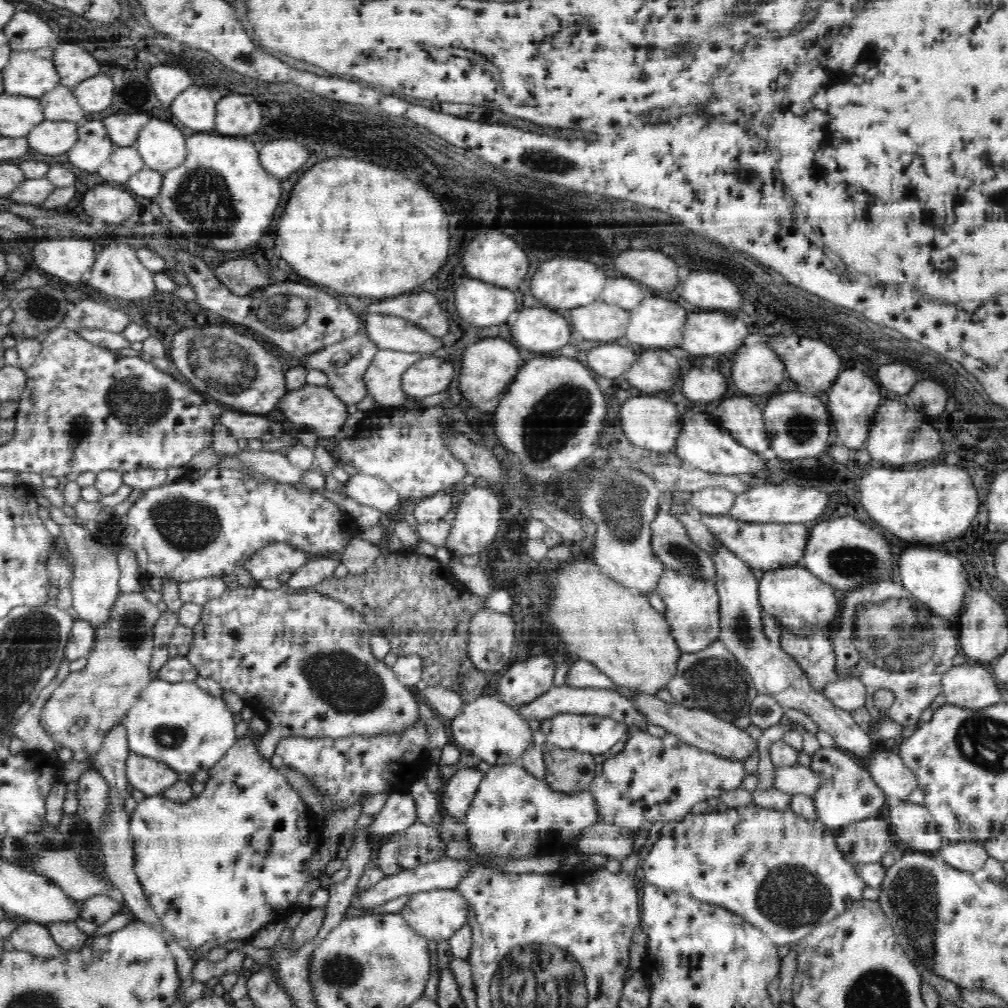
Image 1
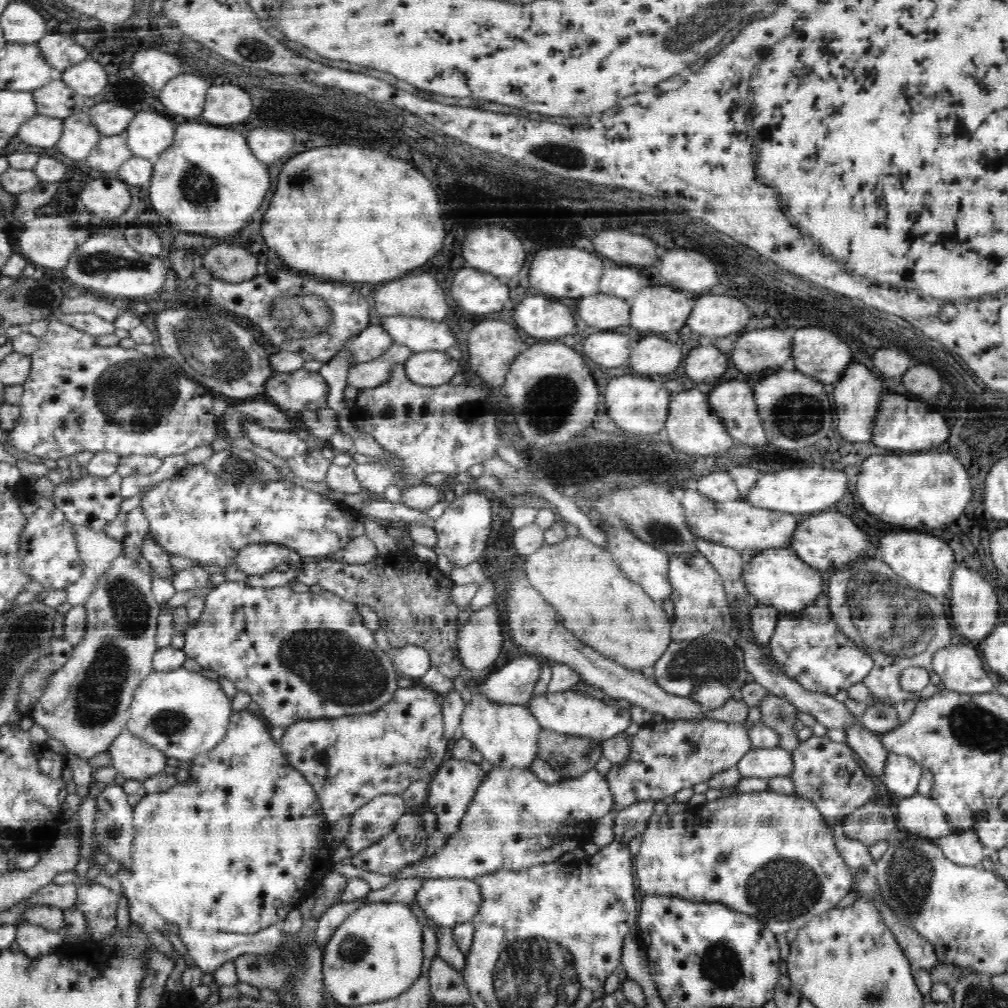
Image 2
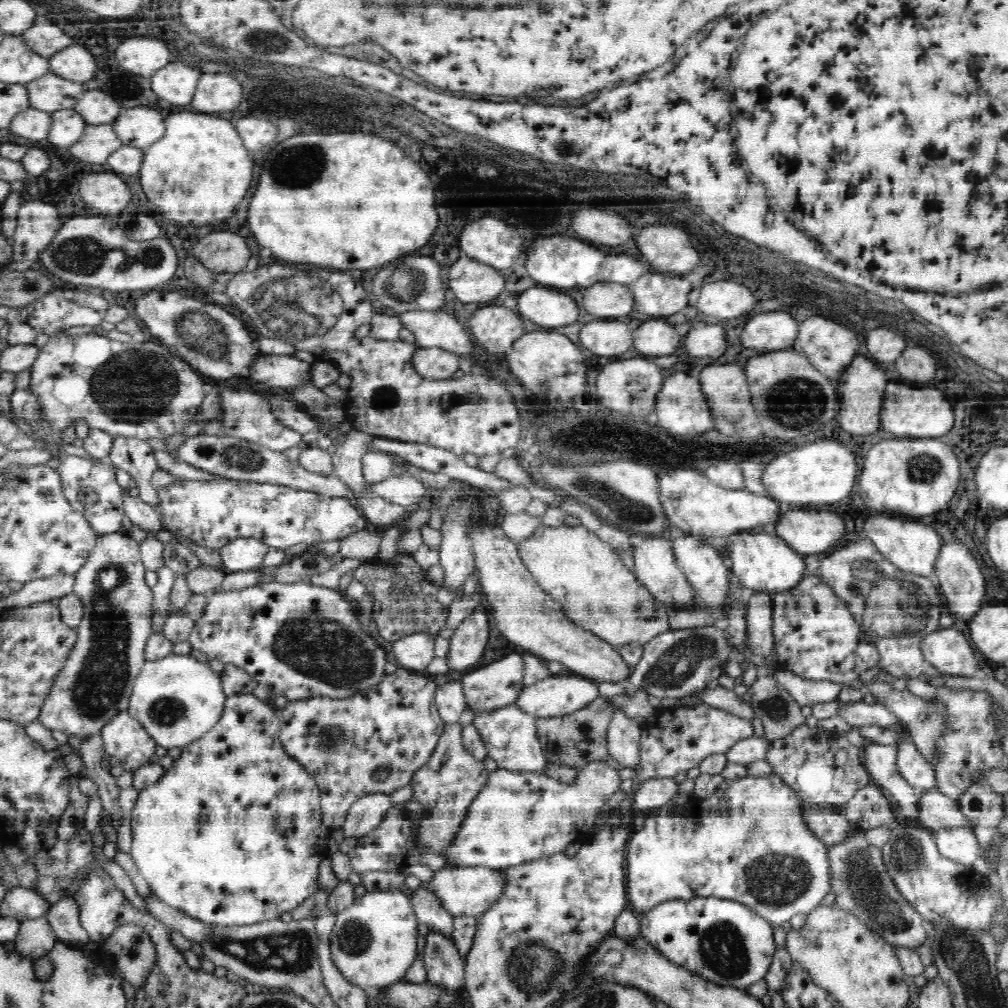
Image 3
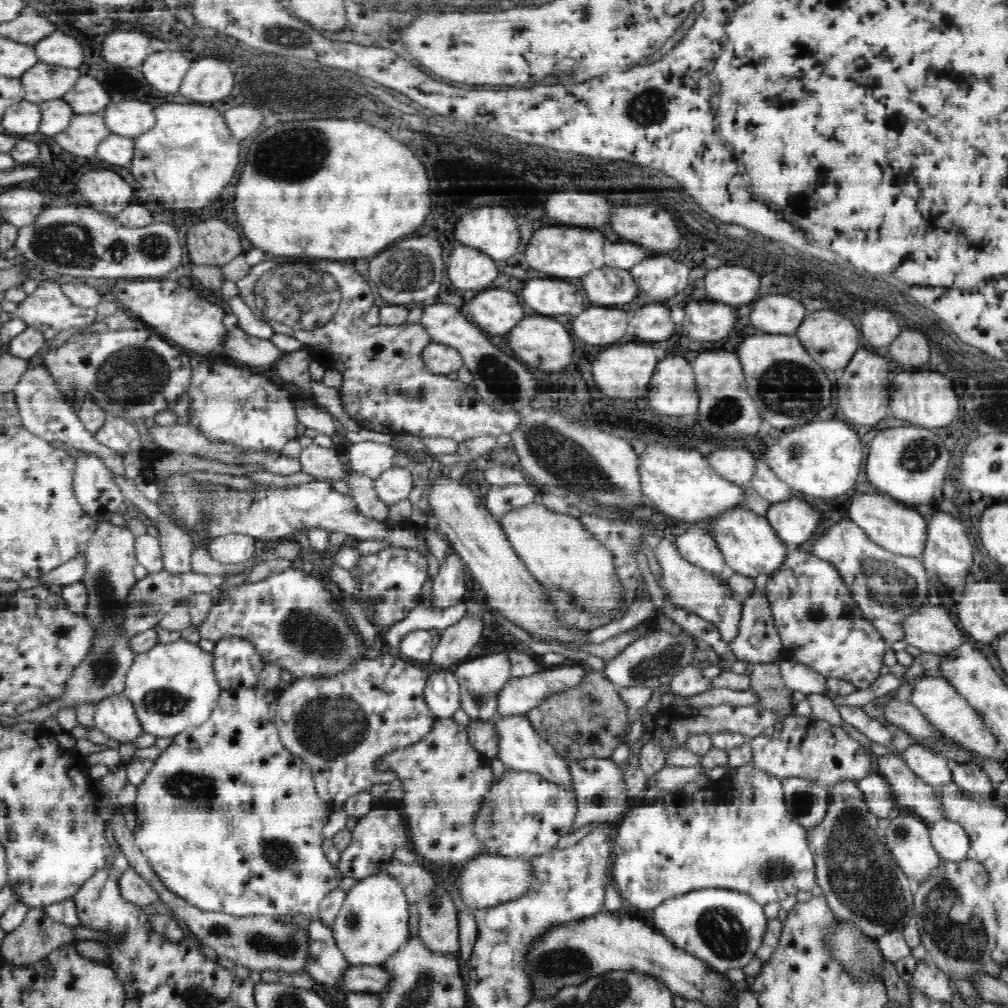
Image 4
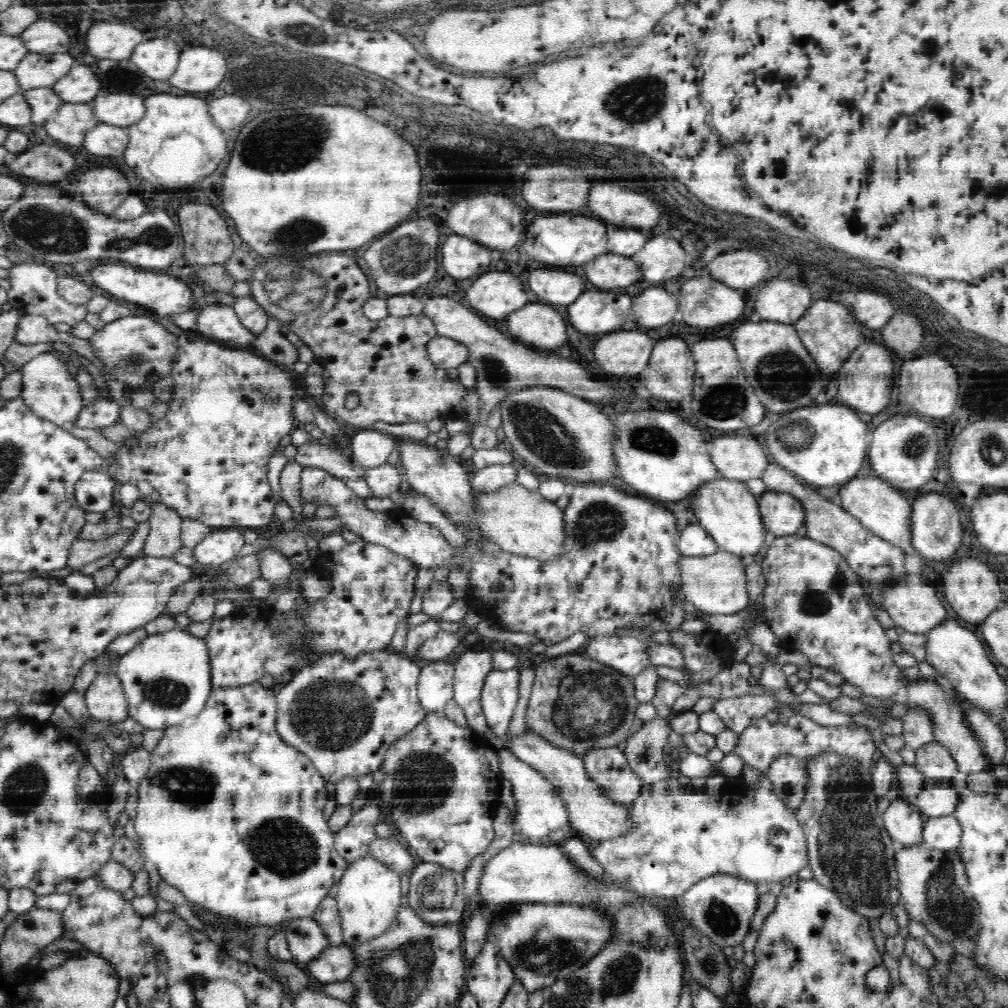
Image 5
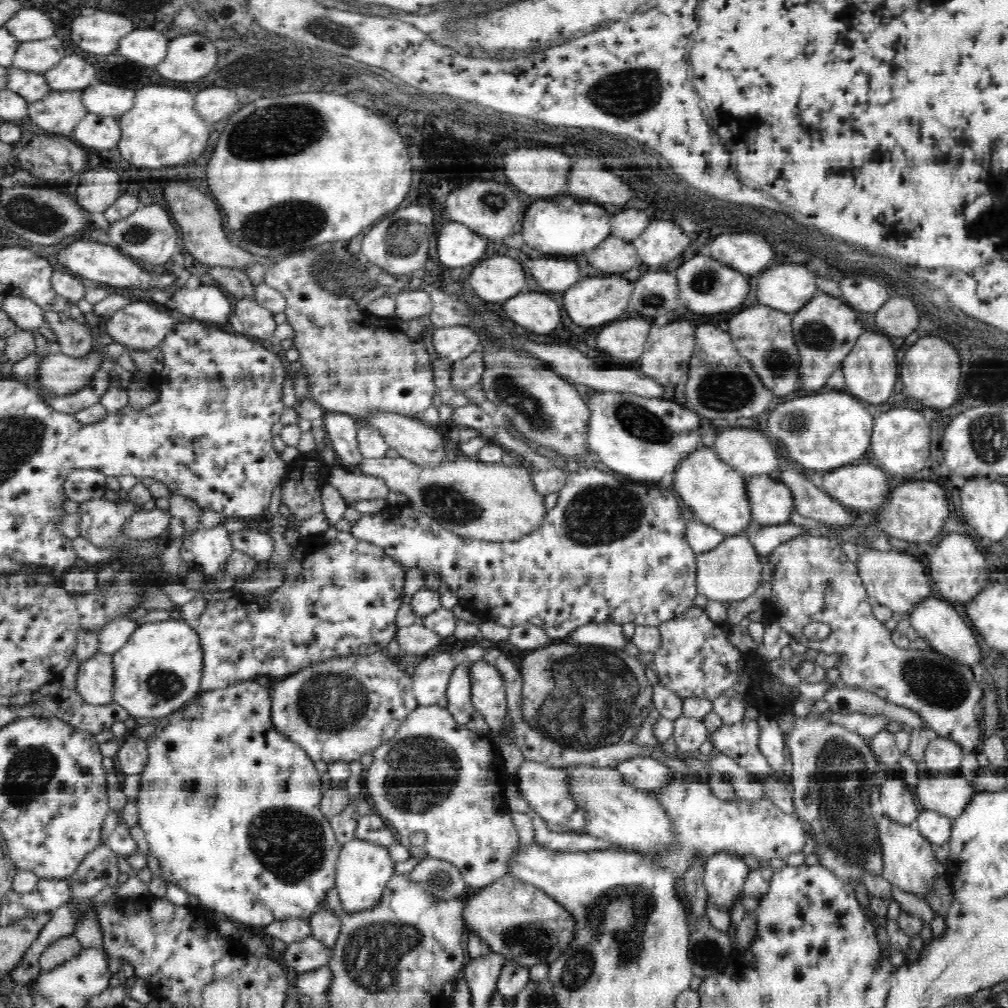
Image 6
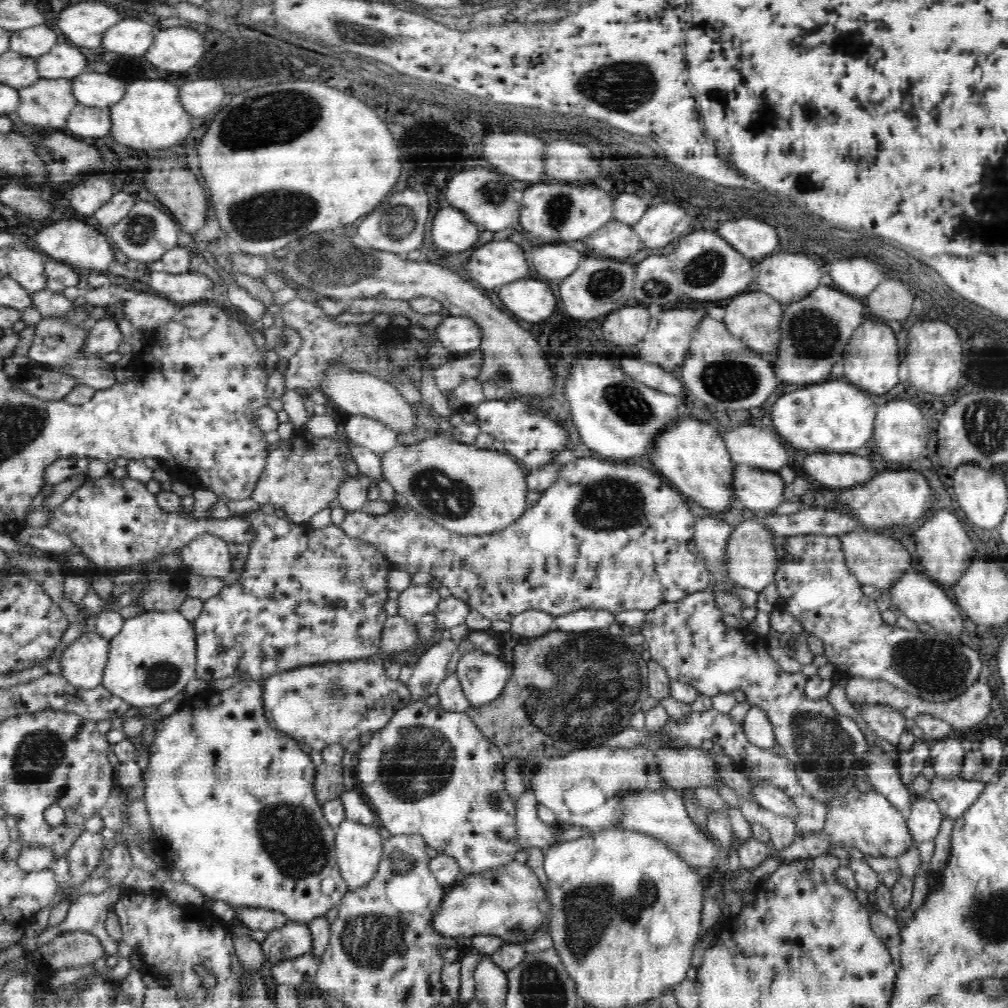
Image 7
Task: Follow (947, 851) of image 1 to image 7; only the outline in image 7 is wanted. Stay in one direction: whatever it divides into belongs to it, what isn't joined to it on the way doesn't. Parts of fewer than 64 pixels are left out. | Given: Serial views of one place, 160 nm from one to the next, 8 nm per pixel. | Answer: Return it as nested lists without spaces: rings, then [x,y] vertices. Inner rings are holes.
[[[928,798],[917,799],[911,804],[906,815],[908,829],[916,845],[936,839],[943,819],[936,801]]]

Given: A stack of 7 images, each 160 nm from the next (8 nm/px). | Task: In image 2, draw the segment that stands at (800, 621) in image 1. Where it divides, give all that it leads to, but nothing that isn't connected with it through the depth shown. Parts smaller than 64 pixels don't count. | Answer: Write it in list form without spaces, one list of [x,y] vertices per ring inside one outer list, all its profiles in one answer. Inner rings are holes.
[[[791,548],[762,550],[753,554],[750,562],[743,563],[741,577],[758,604],[773,606],[779,614],[802,614],[822,596],[824,590],[820,572],[800,560]]]

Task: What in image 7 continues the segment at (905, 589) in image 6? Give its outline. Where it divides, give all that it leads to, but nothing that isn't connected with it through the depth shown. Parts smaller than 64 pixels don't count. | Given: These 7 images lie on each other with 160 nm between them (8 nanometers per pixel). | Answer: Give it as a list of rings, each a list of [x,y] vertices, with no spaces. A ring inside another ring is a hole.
[[[850,532],[838,536],[842,542],[842,549],[846,558],[847,567],[856,576],[860,584],[870,584],[881,592],[890,592],[896,582],[904,578],[908,572],[916,572],[912,566],[912,554],[894,538],[869,532]]]

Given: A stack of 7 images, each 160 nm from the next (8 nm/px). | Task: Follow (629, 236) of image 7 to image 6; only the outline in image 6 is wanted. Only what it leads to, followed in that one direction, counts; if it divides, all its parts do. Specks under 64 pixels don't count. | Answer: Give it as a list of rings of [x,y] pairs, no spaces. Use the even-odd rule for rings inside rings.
[[[610,234],[607,240],[598,245],[596,249],[590,250],[584,254],[592,266],[596,266],[600,272],[607,274],[621,274],[640,266],[633,242],[625,242],[616,236]]]

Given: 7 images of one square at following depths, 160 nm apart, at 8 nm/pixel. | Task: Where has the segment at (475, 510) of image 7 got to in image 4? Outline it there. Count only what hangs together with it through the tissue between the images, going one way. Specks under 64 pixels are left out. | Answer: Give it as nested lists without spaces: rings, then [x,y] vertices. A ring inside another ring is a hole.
[[[312,443],[303,447],[298,456],[301,470],[315,479],[346,480],[347,466],[340,461],[335,448],[327,448]],[[535,502],[504,513],[498,519],[520,560],[545,588],[555,592],[559,590],[570,598],[574,594],[580,606],[598,612],[612,612],[618,606],[620,598],[622,612],[625,611],[626,587],[616,573],[614,554],[592,532],[584,528],[579,519],[566,513],[552,512]]]

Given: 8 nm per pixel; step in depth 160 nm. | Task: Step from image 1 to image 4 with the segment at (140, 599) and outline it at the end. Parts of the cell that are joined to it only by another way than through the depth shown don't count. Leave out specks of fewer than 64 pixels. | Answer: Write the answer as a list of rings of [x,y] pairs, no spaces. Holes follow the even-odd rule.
[[[106,521],[98,522],[91,540],[88,541],[87,550],[83,554],[85,573],[81,578],[81,584],[84,584],[88,593],[84,616],[91,626],[91,636],[93,636],[88,654],[69,676],[68,682],[65,683],[66,688],[58,698],[54,698],[47,706],[32,710],[22,717],[15,717],[18,722],[41,725],[47,719],[56,717],[59,710],[65,708],[77,710],[87,705],[95,707],[107,699],[123,694],[128,669],[131,668],[137,655],[130,647],[132,637],[120,631],[124,630],[128,618],[126,613],[130,606],[128,596],[132,593],[132,588],[138,584],[133,571],[134,565],[138,564],[135,550],[135,534],[127,526],[116,526]]]

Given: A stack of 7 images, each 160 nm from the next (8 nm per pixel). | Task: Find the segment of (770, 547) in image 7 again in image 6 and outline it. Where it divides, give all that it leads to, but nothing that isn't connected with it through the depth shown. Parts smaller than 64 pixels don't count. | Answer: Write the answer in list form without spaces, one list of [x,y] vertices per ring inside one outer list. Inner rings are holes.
[[[746,537],[725,538],[716,548],[708,552],[698,554],[694,580],[696,580],[697,592],[724,602],[724,600],[744,600],[752,596],[760,582],[762,582],[762,563],[760,555],[752,546],[750,539]]]

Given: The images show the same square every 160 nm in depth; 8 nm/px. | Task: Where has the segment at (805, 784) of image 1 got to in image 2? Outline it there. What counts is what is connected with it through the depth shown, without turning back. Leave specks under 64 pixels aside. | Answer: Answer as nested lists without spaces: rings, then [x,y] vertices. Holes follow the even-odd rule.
[[[751,747],[748,754],[739,762],[736,769],[744,778],[764,778],[766,780],[780,776],[792,776],[792,754],[789,750],[776,747],[772,749],[756,749]]]

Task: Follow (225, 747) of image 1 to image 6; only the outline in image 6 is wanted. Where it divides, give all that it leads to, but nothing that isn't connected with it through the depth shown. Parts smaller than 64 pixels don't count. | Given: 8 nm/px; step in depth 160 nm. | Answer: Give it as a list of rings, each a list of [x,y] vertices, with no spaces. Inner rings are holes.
[[[168,619],[146,622],[135,628],[128,640],[113,654],[115,668],[115,703],[120,704],[130,716],[140,718],[160,718],[168,716],[186,700],[200,690],[202,678],[202,645],[195,626],[190,626],[182,619]]]

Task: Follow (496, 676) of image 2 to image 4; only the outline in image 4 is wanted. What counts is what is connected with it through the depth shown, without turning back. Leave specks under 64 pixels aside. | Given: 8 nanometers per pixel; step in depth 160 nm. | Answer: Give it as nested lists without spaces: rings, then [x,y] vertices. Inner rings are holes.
[[[498,652],[483,657],[468,658],[458,663],[456,671],[457,681],[460,683],[460,707],[472,721],[491,721],[496,715],[496,698],[504,683],[511,677],[510,659],[507,653]]]

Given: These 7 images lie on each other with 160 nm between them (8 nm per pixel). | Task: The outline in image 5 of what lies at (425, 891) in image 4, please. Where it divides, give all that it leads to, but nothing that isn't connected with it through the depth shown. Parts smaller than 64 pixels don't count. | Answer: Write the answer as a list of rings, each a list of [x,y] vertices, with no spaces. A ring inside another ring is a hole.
[[[376,836],[376,840],[369,842],[367,854],[380,860],[384,865],[392,867],[398,875],[407,872],[411,876],[416,866],[410,851],[404,848],[398,840],[390,838]]]

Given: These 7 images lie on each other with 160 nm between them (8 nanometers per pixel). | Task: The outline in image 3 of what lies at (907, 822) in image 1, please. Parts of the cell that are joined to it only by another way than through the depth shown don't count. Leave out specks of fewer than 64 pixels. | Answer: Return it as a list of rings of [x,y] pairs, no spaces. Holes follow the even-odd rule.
[[[936,789],[919,792],[918,796],[918,826],[932,829],[934,832],[942,829],[955,829],[960,827],[971,828],[964,813],[958,808],[958,802],[952,802],[944,793]]]

